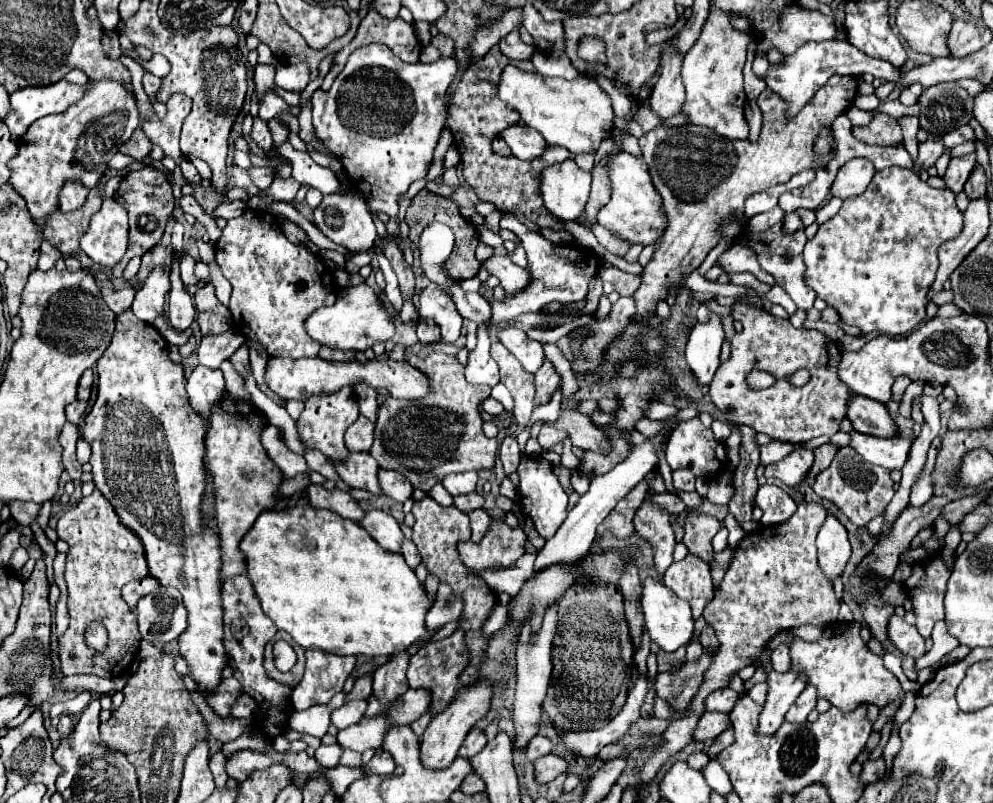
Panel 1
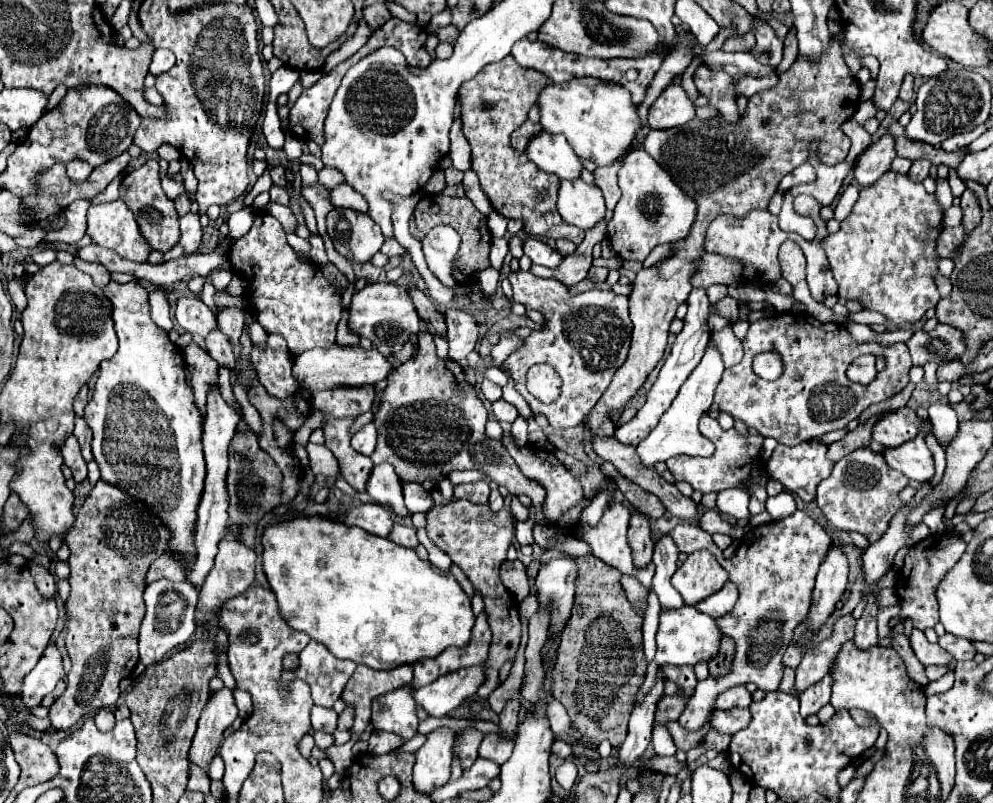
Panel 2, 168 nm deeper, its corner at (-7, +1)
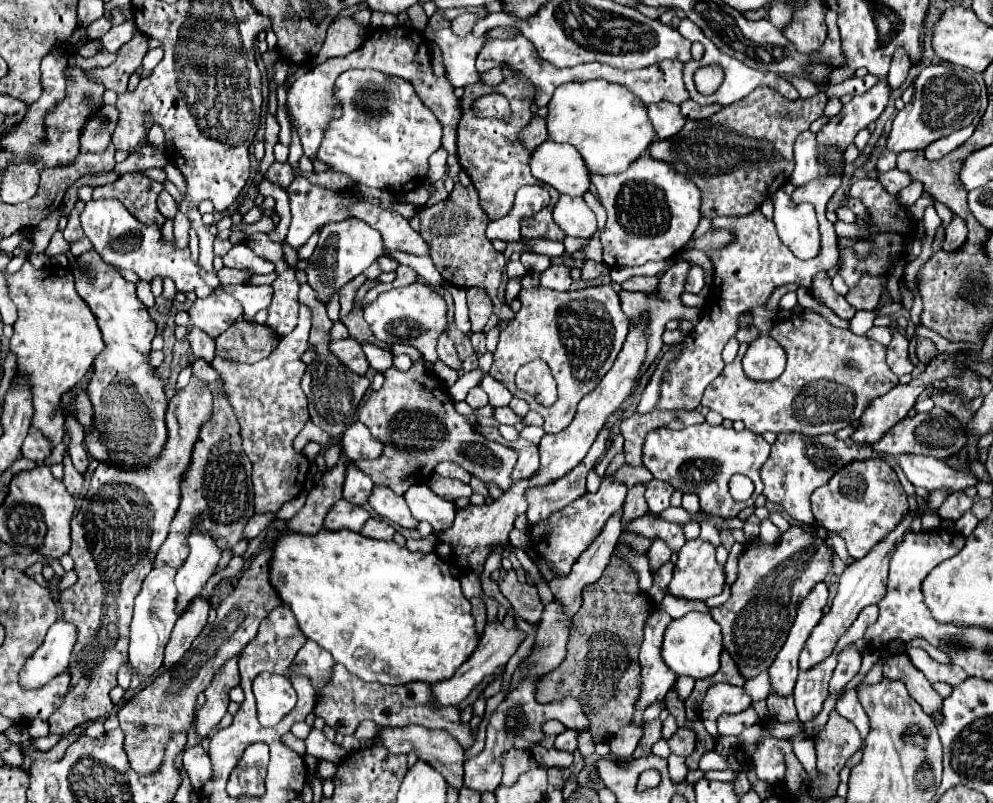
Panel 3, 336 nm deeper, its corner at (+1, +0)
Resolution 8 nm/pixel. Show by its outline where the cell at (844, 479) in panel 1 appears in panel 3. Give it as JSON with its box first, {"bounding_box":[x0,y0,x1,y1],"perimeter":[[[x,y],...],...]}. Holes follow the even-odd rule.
{"bounding_box":[812,460,908,560],"perimeter":[[[864,460],[844,466],[834,480],[812,494],[812,512],[818,524],[844,538],[848,554],[860,560],[884,540],[908,514],[908,496],[900,486],[896,472],[884,460]]]}

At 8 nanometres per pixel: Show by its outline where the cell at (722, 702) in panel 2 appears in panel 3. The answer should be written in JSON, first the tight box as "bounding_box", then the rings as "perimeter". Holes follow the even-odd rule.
{"bounding_box":[700,684,752,738],"perimeter":[[[712,684],[700,704],[700,720],[712,738],[720,738],[716,720],[722,714],[738,714],[752,704],[744,688],[732,684]]]}

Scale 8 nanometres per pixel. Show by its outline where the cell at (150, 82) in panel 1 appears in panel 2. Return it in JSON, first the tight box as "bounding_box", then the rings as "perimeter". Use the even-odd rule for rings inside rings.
{"bounding_box":[148,49,174,77],"perimeter":[[[156,49],[148,73],[154,75],[154,77],[158,77],[160,73],[164,73],[164,71],[168,71],[172,67],[174,67],[174,53],[168,51],[168,49]]]}

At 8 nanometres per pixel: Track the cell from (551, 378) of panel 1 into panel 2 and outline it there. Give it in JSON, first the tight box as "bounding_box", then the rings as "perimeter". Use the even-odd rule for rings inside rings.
{"bounding_box":[504,269,630,431],"perimeter":[[[522,269],[508,273],[508,281],[514,291],[514,303],[524,305],[528,311],[540,311],[546,317],[546,327],[544,331],[534,331],[530,337],[526,337],[524,347],[512,353],[504,361],[504,365],[510,369],[516,381],[516,389],[528,401],[534,415],[546,415],[550,427],[558,431],[576,427],[592,411],[594,403],[598,403],[598,399],[604,395],[618,367],[622,367],[622,363],[626,361],[630,349],[628,297],[600,289],[572,295],[558,279],[542,279]],[[536,363],[548,363],[558,371],[562,379],[560,397],[550,405],[544,405],[540,399],[530,397],[524,387],[524,375],[528,367]]]}

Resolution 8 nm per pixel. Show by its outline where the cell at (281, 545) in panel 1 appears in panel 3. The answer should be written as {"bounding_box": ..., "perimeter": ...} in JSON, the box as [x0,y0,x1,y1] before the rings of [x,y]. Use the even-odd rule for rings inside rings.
{"bounding_box":[270,530,480,684],"perimeter":[[[320,530],[316,536],[288,532],[276,540],[272,550],[270,582],[282,602],[294,612],[304,636],[328,650],[334,662],[344,664],[348,672],[366,682],[436,684],[448,680],[472,656],[480,642],[470,600],[464,598],[450,566],[434,552],[410,552],[396,542],[364,538],[352,530]]]}

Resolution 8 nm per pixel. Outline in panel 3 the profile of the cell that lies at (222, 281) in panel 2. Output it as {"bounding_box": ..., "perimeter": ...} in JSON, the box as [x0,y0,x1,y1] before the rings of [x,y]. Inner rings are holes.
{"bounding_box":[226,284,272,318],"perimeter":[[[242,284],[238,286],[226,286],[226,292],[230,292],[232,296],[240,298],[240,304],[244,306],[244,312],[248,318],[254,318],[254,314],[258,310],[264,310],[270,306],[272,300],[272,286],[264,284],[264,286],[254,286],[254,284]]]}

